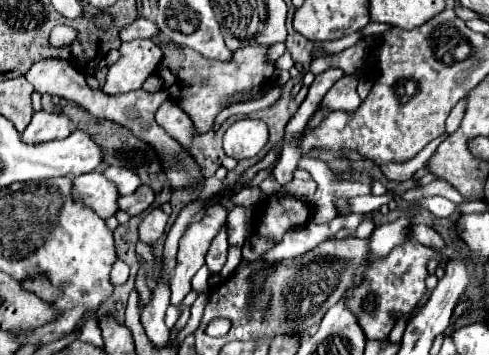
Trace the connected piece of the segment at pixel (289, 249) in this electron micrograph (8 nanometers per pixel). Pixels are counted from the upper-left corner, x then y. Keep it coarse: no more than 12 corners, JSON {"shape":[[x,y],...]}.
{"shape":[[374,212],[305,223],[291,229],[266,261],[299,257],[339,229],[355,231]]}

